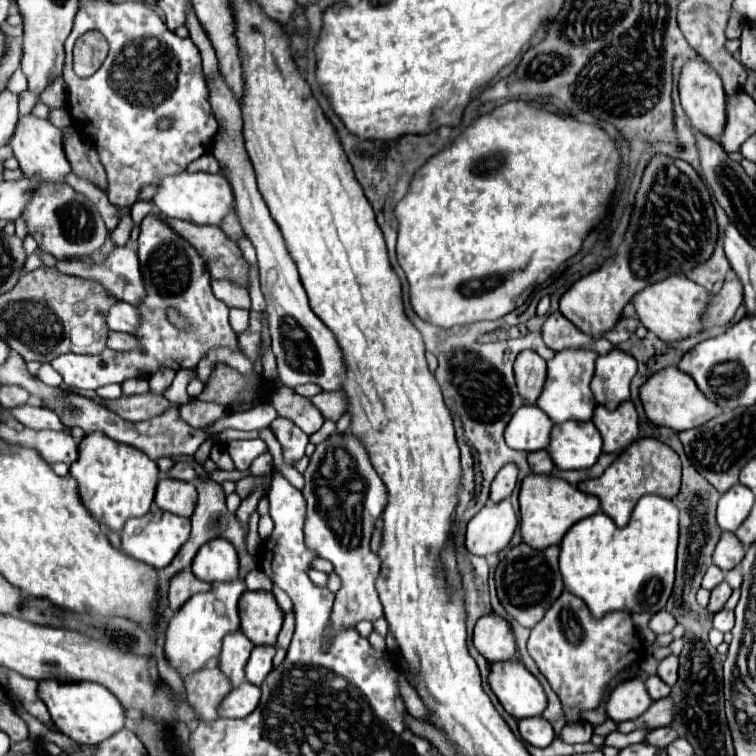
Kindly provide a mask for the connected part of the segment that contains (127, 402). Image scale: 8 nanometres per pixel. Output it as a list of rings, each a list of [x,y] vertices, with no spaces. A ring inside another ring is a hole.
[[[138,394],[138,396],[122,396],[122,398],[110,400],[110,402],[104,400],[104,406],[114,410],[128,422],[140,422],[140,420],[150,420],[150,418],[166,412],[166,408],[170,408],[172,404],[160,394],[148,394],[148,396]]]

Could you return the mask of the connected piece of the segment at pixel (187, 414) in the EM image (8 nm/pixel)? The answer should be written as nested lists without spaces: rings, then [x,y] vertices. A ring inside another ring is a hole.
[[[196,398],[192,402],[180,406],[182,420],[186,420],[194,428],[210,426],[210,422],[214,422],[218,418],[224,418],[230,412],[232,410],[226,410],[226,406],[218,406],[214,402],[202,402],[202,400],[196,400]]]

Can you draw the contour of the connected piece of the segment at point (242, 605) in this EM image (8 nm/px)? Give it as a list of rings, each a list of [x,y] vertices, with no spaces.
[[[246,590],[238,602],[242,632],[254,644],[274,644],[284,614],[272,592]]]

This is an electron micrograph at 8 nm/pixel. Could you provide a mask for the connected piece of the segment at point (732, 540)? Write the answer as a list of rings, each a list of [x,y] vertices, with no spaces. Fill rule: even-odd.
[[[724,532],[716,550],[714,550],[714,556],[712,556],[714,564],[726,572],[726,570],[732,570],[734,566],[738,566],[742,562],[742,558],[744,558],[742,542],[738,542],[736,534]]]

